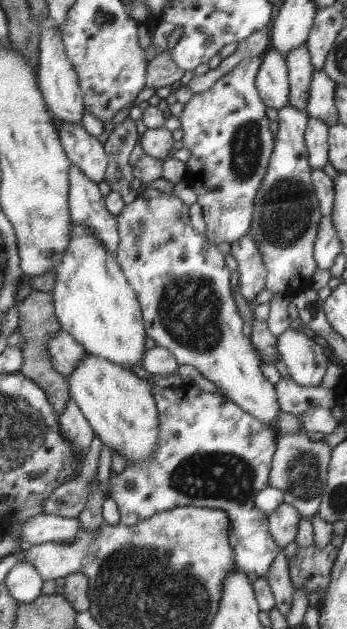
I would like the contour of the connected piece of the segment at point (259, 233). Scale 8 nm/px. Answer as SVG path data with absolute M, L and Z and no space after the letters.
M287 104L278 109L279 129L274 135L274 150L267 173L254 199L249 234L255 241L266 269L264 288L273 295L293 298L312 289L312 274L317 264L313 257L321 210L311 181L305 130L309 116Z

